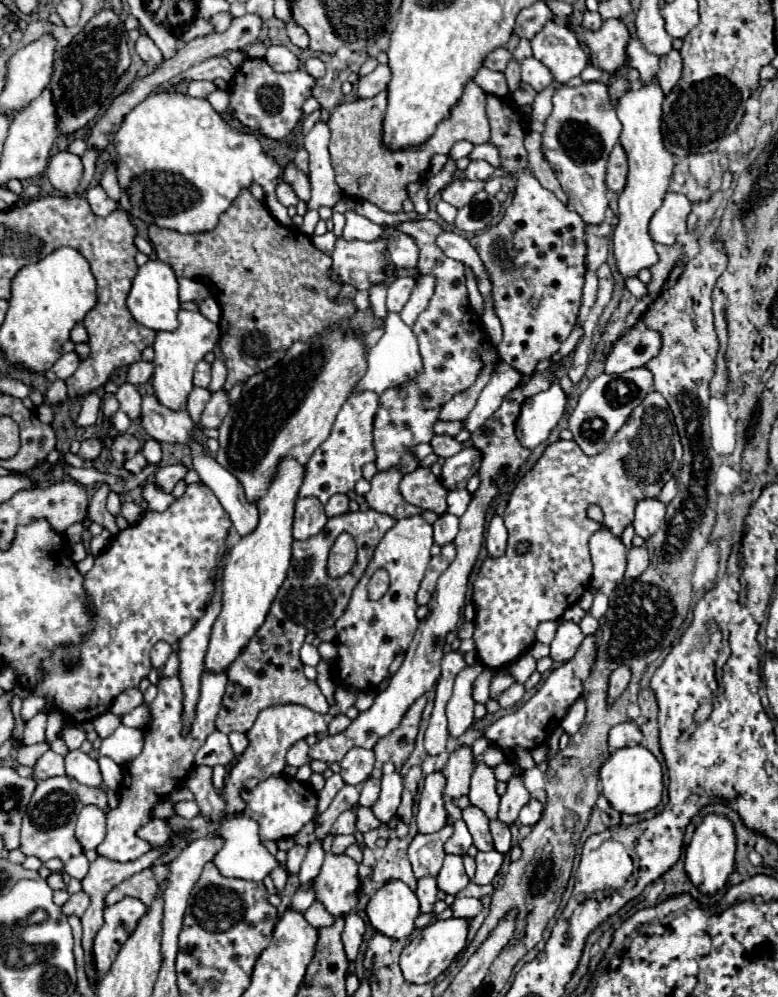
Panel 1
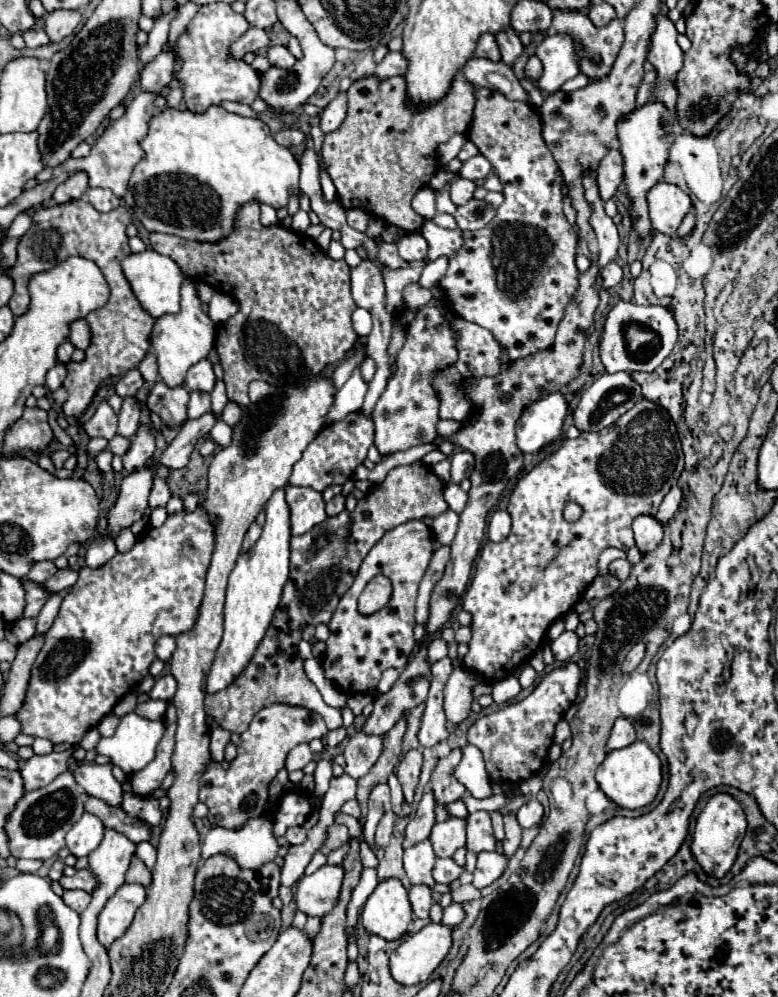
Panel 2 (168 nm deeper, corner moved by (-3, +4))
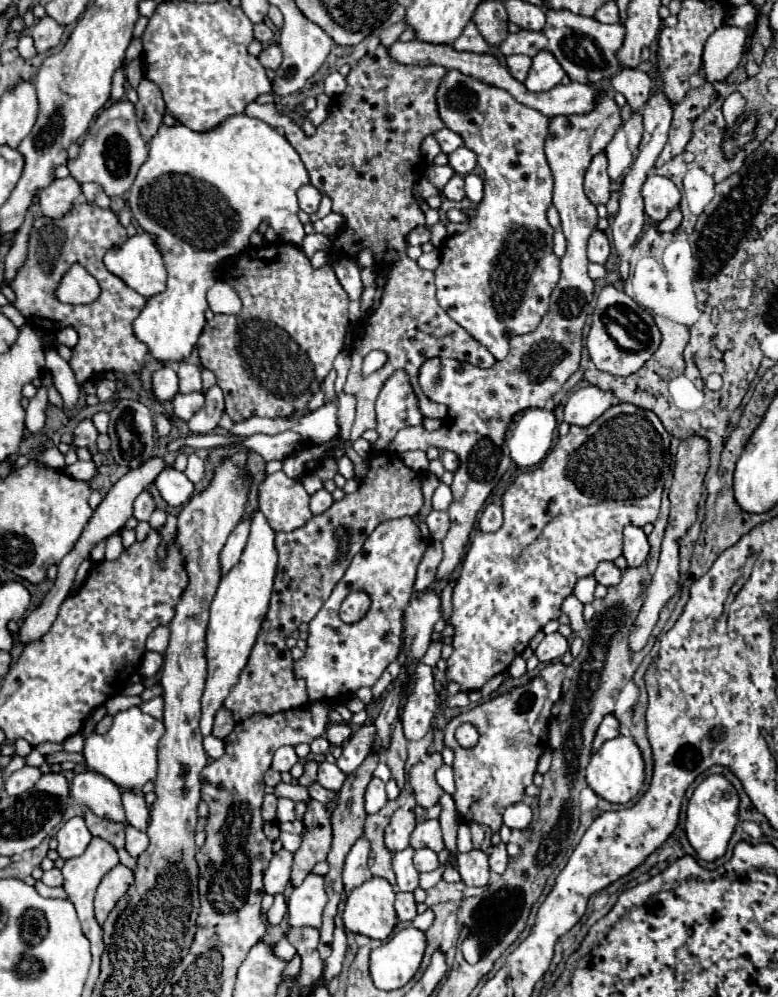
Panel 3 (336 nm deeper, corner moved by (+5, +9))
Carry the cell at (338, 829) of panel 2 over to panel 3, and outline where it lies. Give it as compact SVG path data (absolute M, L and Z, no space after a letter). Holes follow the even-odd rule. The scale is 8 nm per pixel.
M307 801L303 825L303 843L295 851L291 867L293 887L299 887L303 883L303 879L311 873L315 863L327 859L327 851L331 847L331 815L323 811L323 805L319 801Z

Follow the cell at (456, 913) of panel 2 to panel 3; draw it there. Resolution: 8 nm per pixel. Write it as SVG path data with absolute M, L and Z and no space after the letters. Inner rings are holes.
M427 909L423 915L417 915L413 921L411 921L411 925L415 927L415 929L421 929L421 931L427 931L427 927L433 923L433 911L431 909Z

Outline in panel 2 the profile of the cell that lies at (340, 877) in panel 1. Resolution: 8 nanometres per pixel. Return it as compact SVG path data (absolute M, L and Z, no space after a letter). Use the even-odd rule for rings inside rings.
M325 864L311 876L303 876L297 882L295 902L297 908L303 910L307 916L325 916L335 908L341 884L343 884L343 866Z

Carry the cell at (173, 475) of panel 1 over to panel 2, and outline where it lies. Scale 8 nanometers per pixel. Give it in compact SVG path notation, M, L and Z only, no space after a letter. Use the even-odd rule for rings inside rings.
M155 478L155 480L153 480L153 486L151 486L149 506L151 506L151 508L155 508L155 506L165 506L169 498L171 498L171 490L169 490L167 480Z

